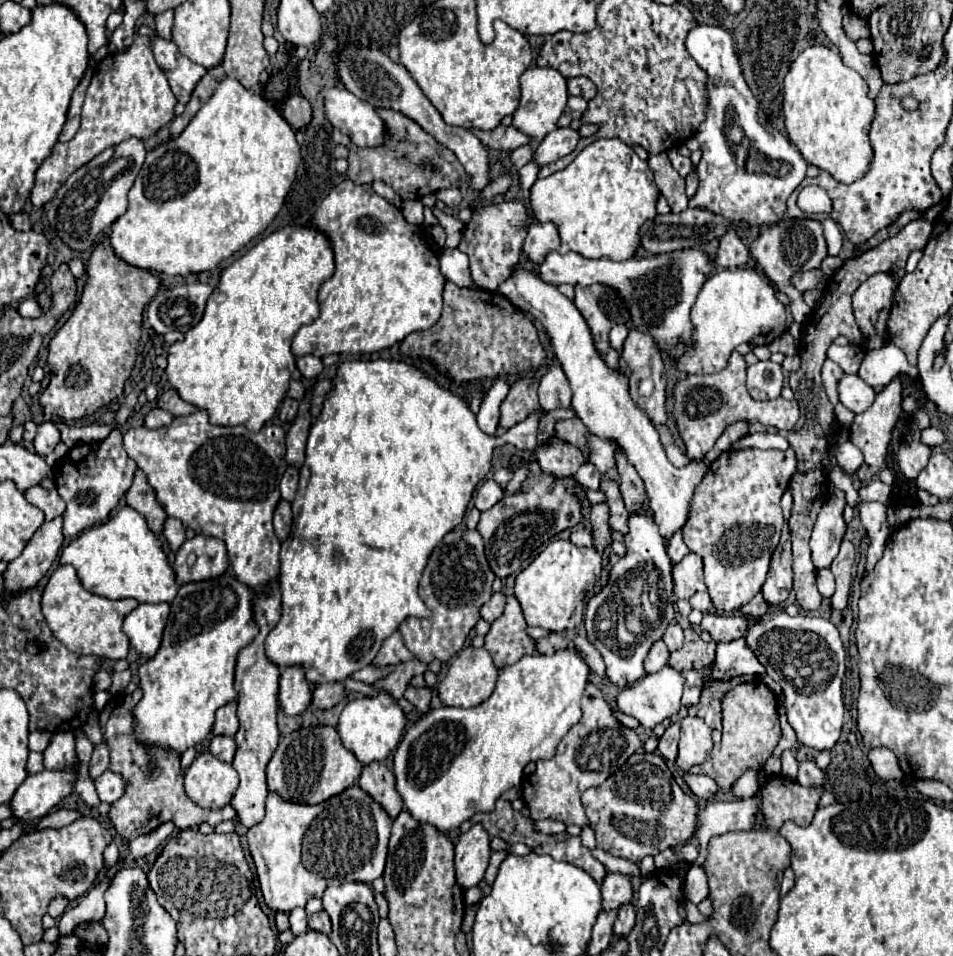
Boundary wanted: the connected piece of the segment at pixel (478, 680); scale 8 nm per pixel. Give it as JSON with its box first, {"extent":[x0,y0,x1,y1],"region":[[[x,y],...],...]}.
{"extent":[438,647,498,707],"region":[[[464,647],[458,655],[450,659],[450,667],[446,671],[446,677],[438,683],[438,697],[442,705],[452,705],[452,707],[476,707],[482,701],[486,701],[496,685],[498,669],[492,663],[492,657],[486,649],[476,649],[476,647]]]}

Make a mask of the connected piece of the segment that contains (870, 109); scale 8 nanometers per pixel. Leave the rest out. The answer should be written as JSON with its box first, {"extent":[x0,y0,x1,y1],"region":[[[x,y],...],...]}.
{"extent":[782,45,874,185],"region":[[[814,45],[802,51],[796,57],[796,61],[790,65],[788,75],[784,77],[782,93],[784,93],[782,113],[784,113],[788,139],[792,145],[798,147],[798,151],[810,165],[828,171],[836,181],[846,185],[866,175],[874,159],[874,149],[870,147],[870,139],[868,139],[870,123],[874,119],[874,101],[868,97],[866,81],[854,69],[846,67],[838,53],[822,45]]]}

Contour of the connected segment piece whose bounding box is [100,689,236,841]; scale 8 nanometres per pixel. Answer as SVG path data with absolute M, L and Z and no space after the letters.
M136 689L132 695L114 695L100 713L100 727L104 731L106 743L110 747L110 767L126 779L126 793L112 803L110 821L116 833L128 841L138 835L150 833L166 821L174 821L178 829L192 829L204 823L220 823L224 819L236 819L234 807L224 809L202 809L192 803L184 793L184 775L180 767L180 755L174 751L164 751L160 747L142 747L134 741L134 717L132 709L140 701L142 691Z

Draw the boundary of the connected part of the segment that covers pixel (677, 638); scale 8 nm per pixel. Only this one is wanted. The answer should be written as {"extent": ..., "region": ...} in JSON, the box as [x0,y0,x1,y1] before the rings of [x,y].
{"extent":[662,625,684,651],"region":[[[670,625],[662,641],[668,645],[668,649],[670,649],[670,651],[680,649],[680,647],[682,647],[682,643],[684,643],[684,631],[682,631],[682,627],[680,627],[680,625]]]}

